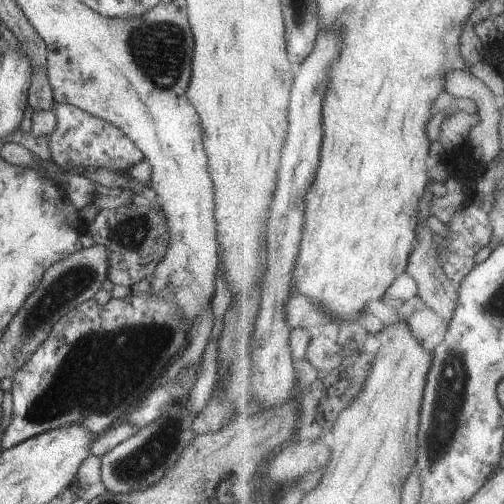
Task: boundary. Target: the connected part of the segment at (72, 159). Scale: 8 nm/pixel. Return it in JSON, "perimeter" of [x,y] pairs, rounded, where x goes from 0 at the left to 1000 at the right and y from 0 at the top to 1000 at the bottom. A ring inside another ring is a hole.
{"perimeter":[[[107,204],[111,254],[93,272],[103,321],[141,341],[147,333],[206,333],[238,343],[288,315],[278,296],[250,270],[242,256],[220,242],[190,234],[131,204]]]}

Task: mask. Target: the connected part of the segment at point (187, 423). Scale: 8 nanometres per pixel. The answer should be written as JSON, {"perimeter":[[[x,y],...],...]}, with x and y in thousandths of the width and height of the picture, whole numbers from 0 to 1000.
{"perimeter":[[[377,778],[365,790],[353,790],[337,802],[329,802],[321,825],[306,829],[298,841],[280,849],[278,857],[242,873],[234,885],[226,885],[222,893],[208,897],[198,907],[200,954],[206,972],[222,976],[222,980],[278,976],[278,972],[310,960],[310,954],[333,937],[333,929],[341,929],[341,923],[349,921],[361,893],[389,865],[381,857],[381,837],[389,829],[389,821],[369,806],[373,786],[377,786]]]}

